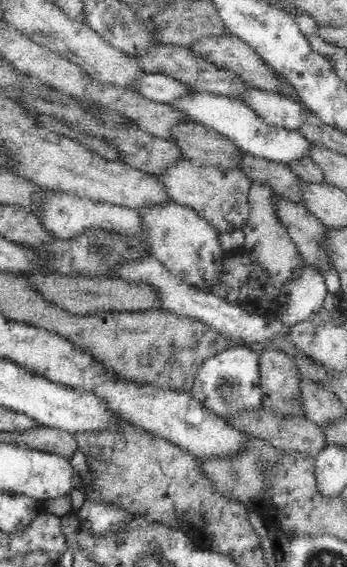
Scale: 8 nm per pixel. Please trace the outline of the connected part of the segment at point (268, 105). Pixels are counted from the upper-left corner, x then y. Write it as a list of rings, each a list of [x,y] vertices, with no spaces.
[[[246,85],[246,95],[243,98],[246,105],[268,125],[299,132],[306,121],[302,105],[285,95],[279,96]]]

